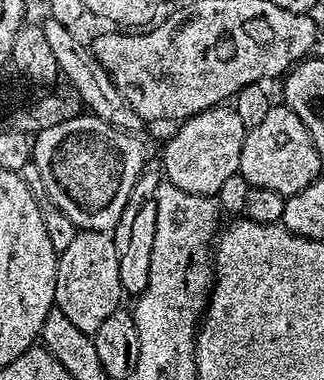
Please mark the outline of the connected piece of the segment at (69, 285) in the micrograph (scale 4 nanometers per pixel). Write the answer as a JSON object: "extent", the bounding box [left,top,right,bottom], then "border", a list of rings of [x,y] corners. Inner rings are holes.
{"extent":[55,229,122,335],"border":[[[90,229],[78,231],[75,240],[57,258],[55,279],[55,307],[79,327],[79,331],[92,335],[99,331],[103,319],[122,304],[122,257],[115,251],[115,243],[109,233]]]}

